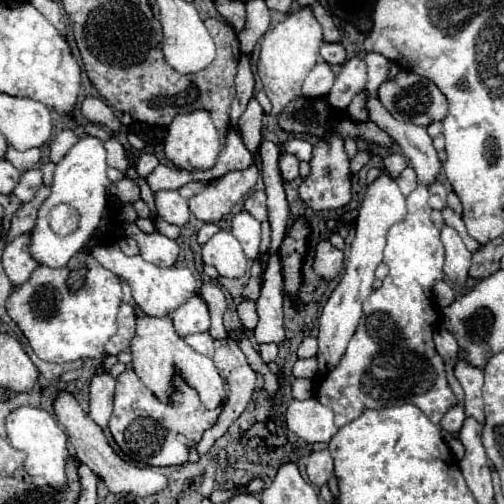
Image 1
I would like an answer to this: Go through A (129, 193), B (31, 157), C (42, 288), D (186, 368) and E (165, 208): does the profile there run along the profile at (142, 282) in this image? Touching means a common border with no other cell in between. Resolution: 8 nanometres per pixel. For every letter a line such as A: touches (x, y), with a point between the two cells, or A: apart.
A: apart
B: apart
C: touches (103, 266)
D: touches (153, 315)
E: apart

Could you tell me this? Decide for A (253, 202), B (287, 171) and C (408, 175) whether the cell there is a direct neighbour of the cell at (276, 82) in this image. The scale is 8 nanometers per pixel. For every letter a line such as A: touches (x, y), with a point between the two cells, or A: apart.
A: apart
B: apart
C: apart

